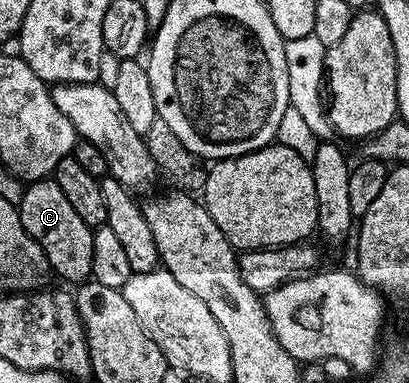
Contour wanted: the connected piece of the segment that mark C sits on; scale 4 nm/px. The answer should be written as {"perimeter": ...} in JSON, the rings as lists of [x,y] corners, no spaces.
{"perimeter":[[[46,177],[30,182],[22,190],[19,204],[23,229],[43,249],[54,276],[62,275],[70,279],[73,285],[88,280],[93,273],[93,233],[94,228],[88,227],[75,213],[73,206],[63,197],[63,189],[52,178]]]}

